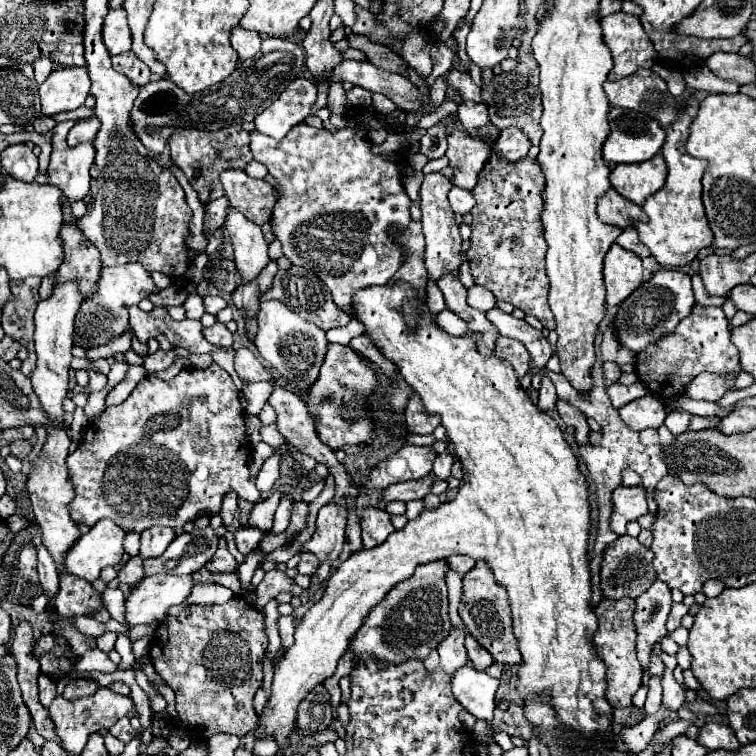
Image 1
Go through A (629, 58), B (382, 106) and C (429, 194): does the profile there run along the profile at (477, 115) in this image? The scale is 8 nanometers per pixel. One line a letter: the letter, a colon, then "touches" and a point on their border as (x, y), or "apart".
A: apart
B: apart
C: apart

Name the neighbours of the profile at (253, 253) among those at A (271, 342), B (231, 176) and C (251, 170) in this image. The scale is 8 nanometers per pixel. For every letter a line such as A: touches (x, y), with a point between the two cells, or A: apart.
A: apart
B: touches (246, 216)
C: apart

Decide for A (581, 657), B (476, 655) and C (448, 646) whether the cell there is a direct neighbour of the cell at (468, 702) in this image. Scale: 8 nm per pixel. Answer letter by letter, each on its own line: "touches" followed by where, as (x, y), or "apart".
A: apart
B: touches (475, 668)
C: touches (459, 669)

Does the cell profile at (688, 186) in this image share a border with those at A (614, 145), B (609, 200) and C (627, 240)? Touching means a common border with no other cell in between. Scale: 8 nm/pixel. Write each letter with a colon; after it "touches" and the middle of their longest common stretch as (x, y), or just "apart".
A: touches (663, 141)
B: touches (640, 220)
C: touches (640, 240)

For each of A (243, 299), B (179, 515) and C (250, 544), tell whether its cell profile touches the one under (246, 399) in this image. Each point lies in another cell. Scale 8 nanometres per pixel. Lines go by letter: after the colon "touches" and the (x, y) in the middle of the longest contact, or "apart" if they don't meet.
A: apart
B: touches (240, 404)
C: apart

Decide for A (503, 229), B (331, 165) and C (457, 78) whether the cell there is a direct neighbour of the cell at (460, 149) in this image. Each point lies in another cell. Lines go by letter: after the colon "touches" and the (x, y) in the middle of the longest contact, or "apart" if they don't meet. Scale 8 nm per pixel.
A: touches (481, 170)
B: apart
C: apart

